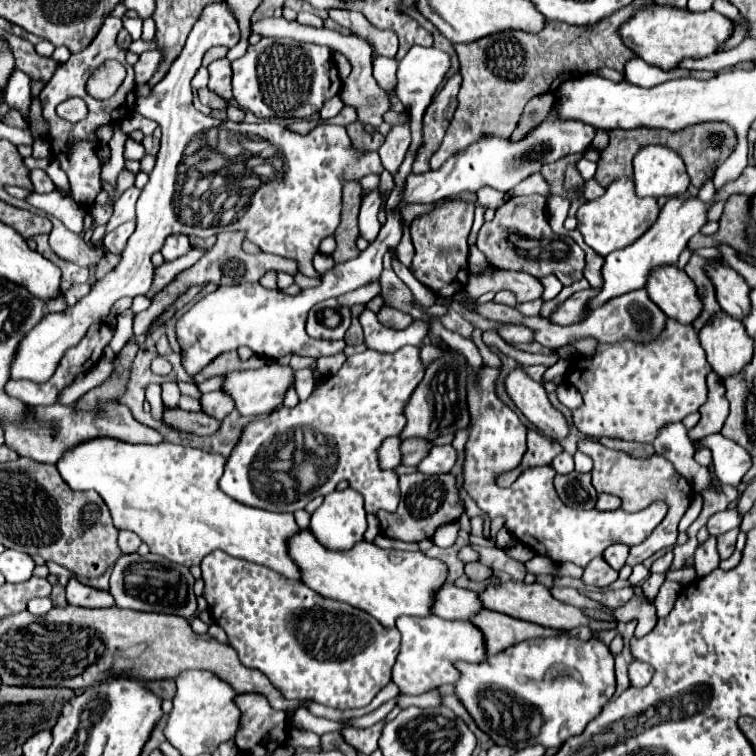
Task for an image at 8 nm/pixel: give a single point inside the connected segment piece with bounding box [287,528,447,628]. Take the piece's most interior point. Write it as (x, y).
(387, 584)

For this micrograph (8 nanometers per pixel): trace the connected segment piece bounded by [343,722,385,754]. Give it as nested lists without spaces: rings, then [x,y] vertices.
[[[377,722],[375,726],[365,728],[365,730],[349,728],[349,730],[343,730],[343,736],[355,750],[359,750],[363,754],[373,754],[377,750],[377,740],[381,736],[383,726],[385,726],[383,722]]]

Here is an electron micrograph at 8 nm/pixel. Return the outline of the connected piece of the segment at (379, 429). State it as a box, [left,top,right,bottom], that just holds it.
[219,346,425,512]

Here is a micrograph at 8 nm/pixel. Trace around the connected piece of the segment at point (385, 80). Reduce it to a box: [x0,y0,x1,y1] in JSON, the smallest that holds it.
[373,56,397,92]

